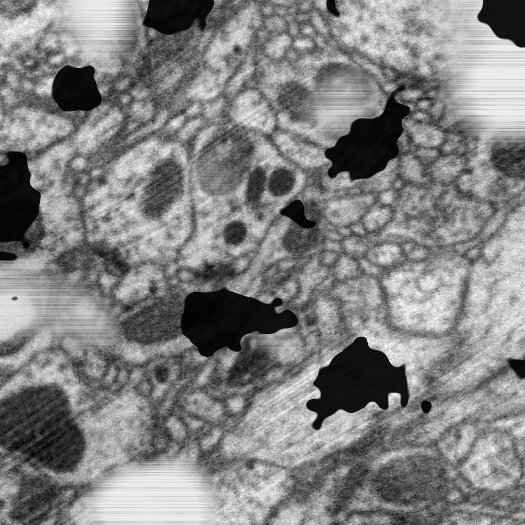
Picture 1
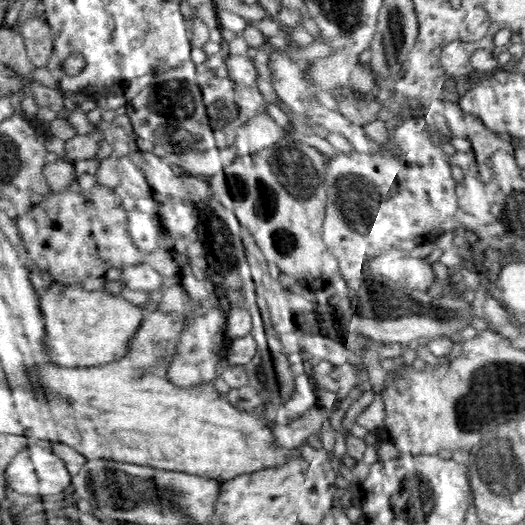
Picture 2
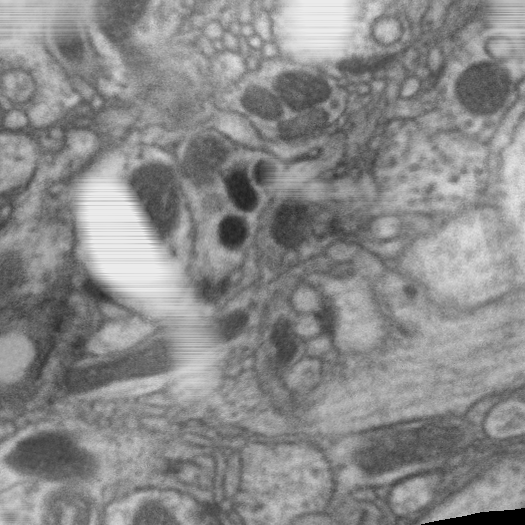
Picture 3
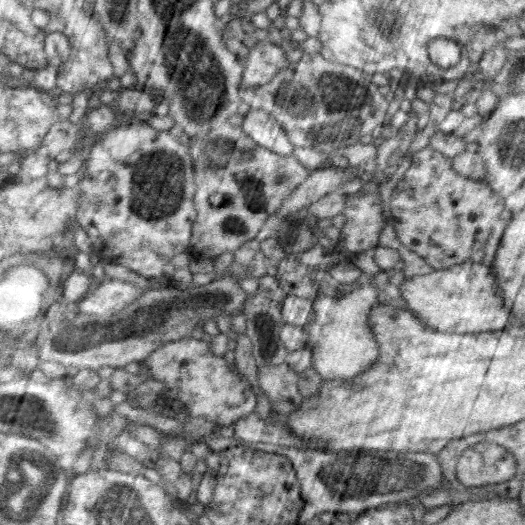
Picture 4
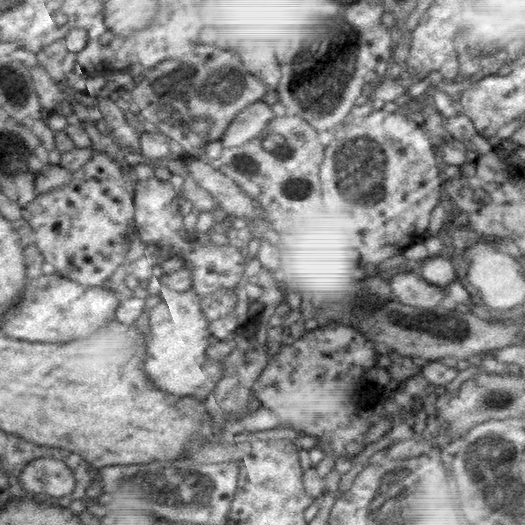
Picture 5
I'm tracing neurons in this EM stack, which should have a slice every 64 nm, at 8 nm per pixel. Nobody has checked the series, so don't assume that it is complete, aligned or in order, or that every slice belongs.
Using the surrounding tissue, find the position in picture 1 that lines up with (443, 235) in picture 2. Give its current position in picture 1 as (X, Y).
(95, 252)

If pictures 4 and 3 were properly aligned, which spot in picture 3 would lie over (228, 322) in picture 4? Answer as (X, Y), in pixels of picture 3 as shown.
(244, 342)

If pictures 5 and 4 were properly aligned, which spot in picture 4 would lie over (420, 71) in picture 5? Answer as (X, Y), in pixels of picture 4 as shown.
(99, 83)

